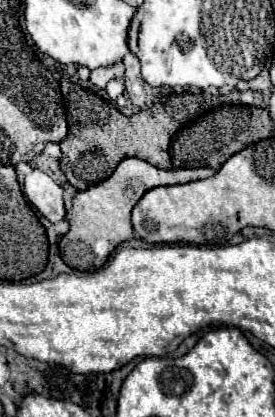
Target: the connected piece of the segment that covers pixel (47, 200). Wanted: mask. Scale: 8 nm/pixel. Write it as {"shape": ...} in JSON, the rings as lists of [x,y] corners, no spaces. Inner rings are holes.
{"shape":[[[32,170],[24,178],[24,196],[50,222],[64,220],[63,188],[42,170]]]}

